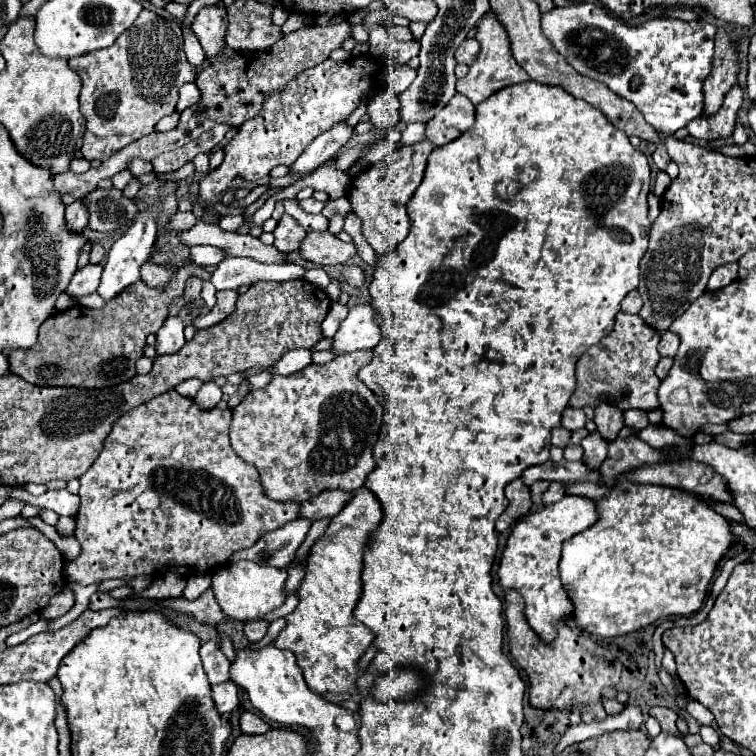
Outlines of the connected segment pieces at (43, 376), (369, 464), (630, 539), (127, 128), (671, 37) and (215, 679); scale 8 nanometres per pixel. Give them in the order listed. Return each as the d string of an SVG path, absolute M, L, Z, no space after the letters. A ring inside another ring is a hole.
M190 264L177 269L175 279L167 285L165 291L149 289L143 281L137 281L123 289L117 297L107 301L103 309L87 309L75 305L49 317L39 327L39 339L35 347L9 353L11 373L21 375L27 383L33 385L85 389L113 387L117 383L133 379L135 361L143 355L145 337L149 333L155 333L163 325L163 321L167 319L167 305L171 303L171 299L183 293L185 281L191 275L209 279L209 271L205 271L202 266Z
M365 349L365 351L353 351L353 353L345 353L345 355L337 355L333 361L325 363L325 365L307 365L305 369L293 373L293 375L275 375L271 379L271 383L263 389L255 389L251 391L235 409L233 409L233 423L231 423L231 445L237 451L237 455L241 455L241 459L245 459L247 463L255 465L259 469L261 475L261 485L265 489L265 495L277 499L277 501L307 501L315 495L319 495L325 489L343 489L343 491L355 491L359 487L363 487L367 475L375 469L375 459L373 459L373 447L379 439L379 431L383 427L383 407L379 403L379 399L375 397L375 393L371 389L367 389L367 385L359 379L359 369L365 367L369 361L373 359L373 351Z
M619 483L617 487L613 487L611 495L597 501L597 511L599 511L599 519L593 527L589 527L583 533L577 533L575 537L571 537L563 543L563 555L561 555L561 563L559 563L563 587L565 587L571 603L573 603L573 623L581 631L587 631L587 633L593 633L593 635L599 635L599 637L619 637L619 635L625 635L625 633L633 633L641 627L647 627L647 625L651 625L659 619L665 619L665 617L693 615L703 607L703 601L707 597L707 587L713 579L715 567L735 539L733 533L729 531L729 523L727 523L725 517L715 513L703 499L699 499L697 495L693 495L689 491L673 489L673 487L659 487L659 485L635 485L635 483Z
M149 9L141 11L137 23L113 47L71 59L69 67L83 81L79 97L87 121L83 157L89 161L105 161L129 143L153 133L157 121L175 111L179 87L195 81L197 75L197 67L187 61L183 51L181 25Z
M579 3L569 7L555 7L541 15L541 31L551 41L551 45L563 55L563 59L577 69L581 75L605 83L611 91L635 103L643 113L645 121L661 135L673 135L677 129L683 129L691 119L699 117L703 111L703 81L709 75L713 59L713 39L715 27L707 21L681 21L681 19L653 19L639 27L629 27L611 17L603 7L595 3ZM633 75L641 75L643 85L633 91L629 81Z
M207 641L201 645L201 659L203 659L203 667L205 667L205 673L211 681L211 685L229 681L229 665L231 663L215 641Z

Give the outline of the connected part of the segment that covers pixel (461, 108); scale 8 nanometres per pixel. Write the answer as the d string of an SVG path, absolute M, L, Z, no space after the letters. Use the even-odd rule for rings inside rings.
M455 93L455 97L427 123L425 137L439 147L465 133L469 127L473 127L473 123L475 105L469 97Z

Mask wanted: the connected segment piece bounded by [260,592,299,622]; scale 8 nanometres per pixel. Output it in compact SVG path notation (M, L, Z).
M293 592L289 596L287 596L285 603L280 608L276 609L275 611L272 611L271 613L268 613L260 620L266 620L271 622L275 619L278 619L279 617L285 617L297 607L298 603L299 599L297 592Z

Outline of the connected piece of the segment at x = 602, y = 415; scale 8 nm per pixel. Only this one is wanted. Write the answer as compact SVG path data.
M601 399L601 403L595 407L595 425L597 431L601 433L601 437L613 441L617 437L617 433L621 431L623 423L623 411L617 409L615 405L611 405L609 401Z

